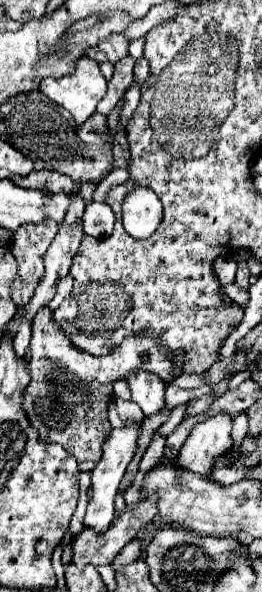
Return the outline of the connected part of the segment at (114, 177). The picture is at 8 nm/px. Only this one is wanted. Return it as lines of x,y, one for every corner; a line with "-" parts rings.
116,168
107,177
97,186
97,189
94,192
94,201
103,203
105,196
111,190
111,188
123,184
129,178
129,173
126,168

